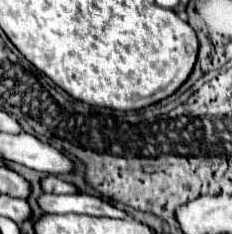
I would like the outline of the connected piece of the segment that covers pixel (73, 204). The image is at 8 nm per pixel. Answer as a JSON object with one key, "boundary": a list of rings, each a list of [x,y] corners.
{"boundary":[[[40,194],[38,206],[48,214],[88,214],[88,216],[112,216],[128,218],[126,212],[114,208],[108,200],[88,196],[88,194]]]}

